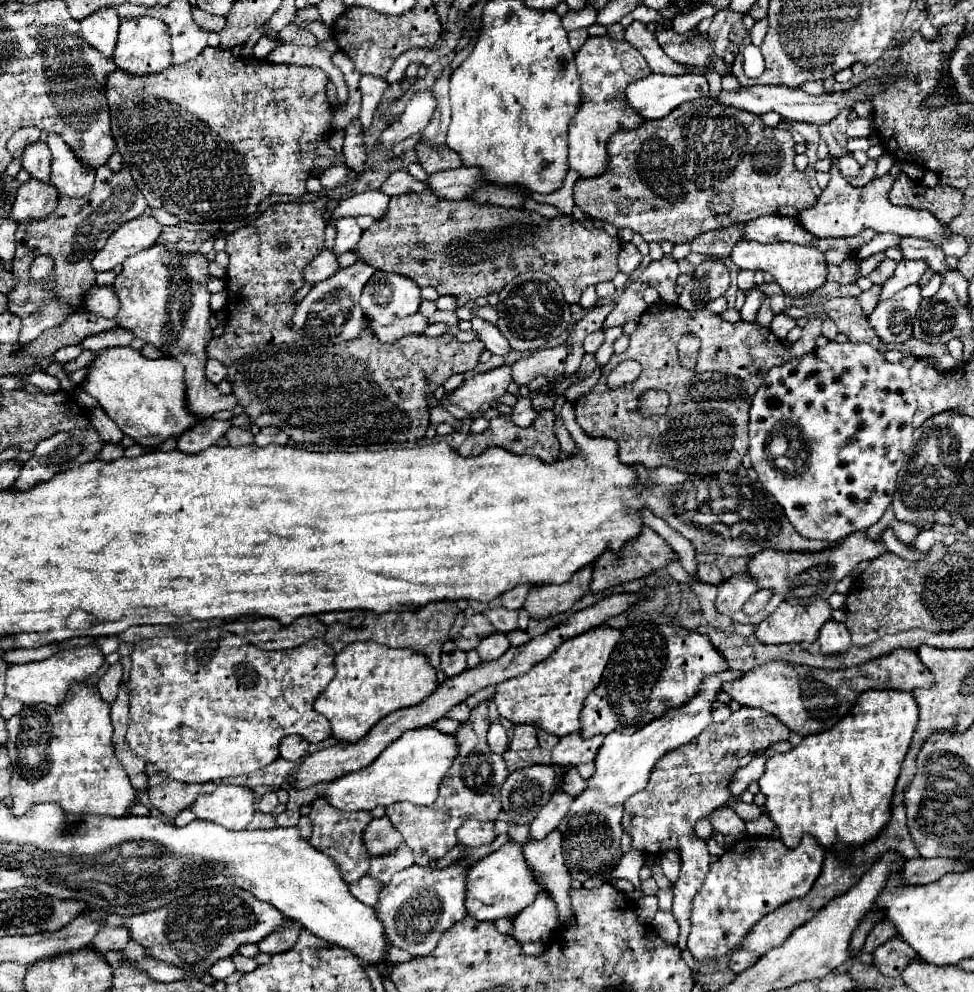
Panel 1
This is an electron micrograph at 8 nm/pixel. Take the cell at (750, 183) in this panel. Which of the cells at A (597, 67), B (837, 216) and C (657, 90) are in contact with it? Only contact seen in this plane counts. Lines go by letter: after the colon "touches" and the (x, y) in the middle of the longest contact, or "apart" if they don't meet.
A: touches (616, 132)
B: touches (806, 207)
C: touches (675, 109)

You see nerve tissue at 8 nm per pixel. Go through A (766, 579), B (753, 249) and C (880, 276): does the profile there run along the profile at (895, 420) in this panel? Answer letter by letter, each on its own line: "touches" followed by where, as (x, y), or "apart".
A: touches (850, 534)
B: apart
C: apart

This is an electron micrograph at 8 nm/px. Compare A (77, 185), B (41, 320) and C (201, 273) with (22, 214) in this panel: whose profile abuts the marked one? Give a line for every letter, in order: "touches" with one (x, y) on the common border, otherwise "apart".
A: touches (55, 190)
B: touches (42, 218)
C: apart

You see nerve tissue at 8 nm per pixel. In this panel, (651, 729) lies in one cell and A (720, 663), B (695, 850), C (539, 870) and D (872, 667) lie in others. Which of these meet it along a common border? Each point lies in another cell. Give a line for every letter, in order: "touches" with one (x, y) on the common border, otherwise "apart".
A: touches (669, 707)
B: touches (653, 767)
C: touches (563, 855)
D: touches (732, 681)

